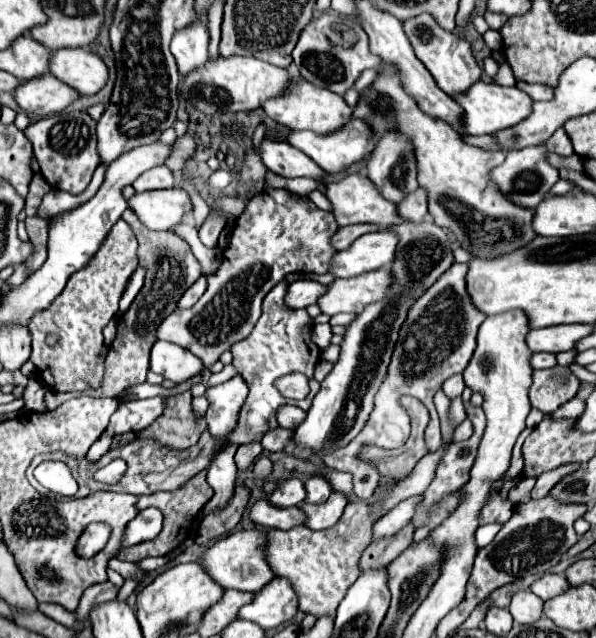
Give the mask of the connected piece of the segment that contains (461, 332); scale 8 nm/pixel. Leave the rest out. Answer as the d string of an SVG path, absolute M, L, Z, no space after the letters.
M453 264L447 272L443 272L439 276L439 280L429 290L425 290L425 294L421 298L417 298L417 302L413 302L413 306L407 314L407 320L403 322L403 326L399 330L399 344L403 344L403 346L397 346L395 358L389 364L389 374L387 374L381 390L377 392L375 408L371 412L367 426L347 448L341 448L331 454L321 454L323 462L329 468L353 474L353 492L359 500L369 500L381 478L381 474L375 470L373 464L361 462L357 458L361 448L371 446L371 444L381 446L381 448L399 448L409 438L409 416L399 406L399 396L403 396L403 394L415 396L417 400L421 400L423 406L427 406L427 410L431 414L431 422L425 432L427 448L431 452L431 450L437 450L441 444L439 416L437 416L437 410L433 404L433 396L435 396L437 388L441 388L441 384L451 374L459 374L465 370L465 366L469 364L469 360L475 352L477 328L485 320L485 314L481 314L481 310L477 310L473 306L473 300L467 294L467 286L465 286L467 268L469 268L467 264Z

